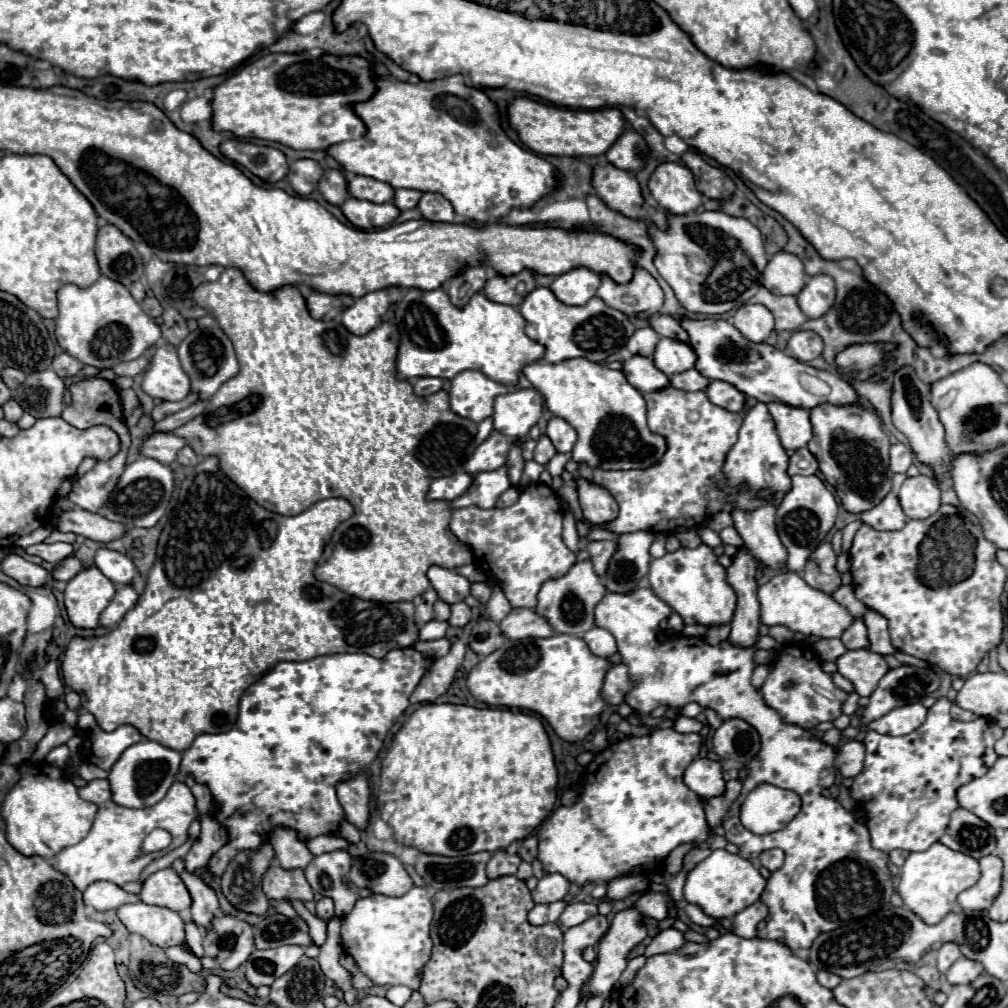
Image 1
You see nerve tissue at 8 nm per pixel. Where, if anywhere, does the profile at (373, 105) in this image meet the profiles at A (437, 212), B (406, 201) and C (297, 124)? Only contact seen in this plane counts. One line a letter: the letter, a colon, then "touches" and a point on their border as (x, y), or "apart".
A: touches (444, 198)
B: touches (410, 188)
C: touches (358, 118)

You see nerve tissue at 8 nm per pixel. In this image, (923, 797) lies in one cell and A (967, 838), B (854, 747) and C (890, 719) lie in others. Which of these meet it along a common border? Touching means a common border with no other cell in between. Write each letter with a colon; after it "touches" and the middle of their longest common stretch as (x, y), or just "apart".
A: touches (948, 823)
B: touches (864, 761)
C: touches (899, 735)

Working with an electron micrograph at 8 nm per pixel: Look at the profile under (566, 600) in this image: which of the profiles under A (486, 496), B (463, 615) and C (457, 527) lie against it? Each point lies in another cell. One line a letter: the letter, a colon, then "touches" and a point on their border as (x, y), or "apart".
A: apart
B: apart
C: touches (551, 578)

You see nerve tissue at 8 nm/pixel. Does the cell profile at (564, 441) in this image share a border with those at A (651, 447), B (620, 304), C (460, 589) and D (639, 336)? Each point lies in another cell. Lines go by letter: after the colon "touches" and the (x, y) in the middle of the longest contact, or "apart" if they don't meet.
A: touches (570, 426)
B: apart
C: apart
D: apart

